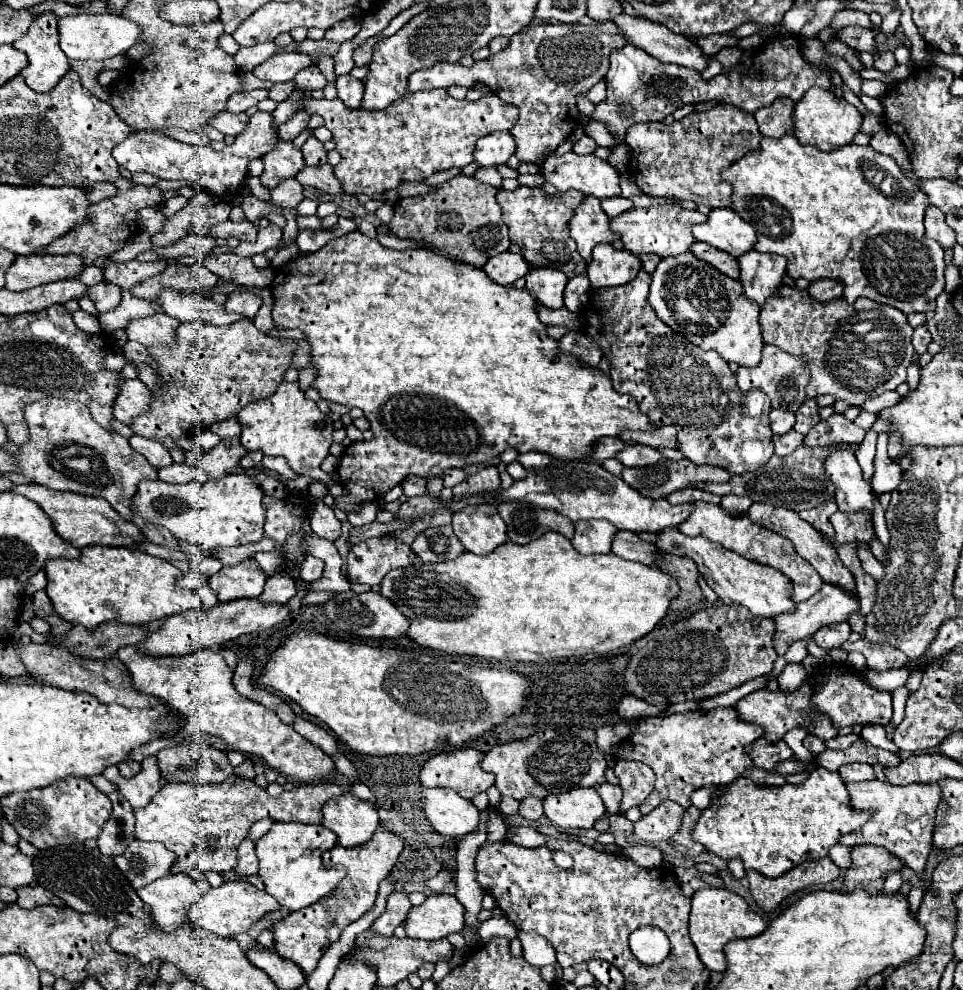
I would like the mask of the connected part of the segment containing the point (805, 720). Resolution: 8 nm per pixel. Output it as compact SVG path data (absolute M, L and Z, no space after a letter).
M806 678L806 680L802 682L802 686L800 686L798 690L794 690L794 692L784 692L784 690L770 692L770 690L764 688L764 690L752 692L752 694L748 694L746 698L742 698L742 700L736 704L736 710L738 710L738 714L740 714L744 720L762 726L762 728L766 730L764 738L766 738L768 742L772 742L772 744L776 744L778 740L782 740L784 734L786 734L788 730L792 730L792 728L804 728L804 730L808 730L812 736L818 736L818 738L822 738L822 740L826 742L826 740L834 738L834 736L838 734L838 728L832 724L830 718L826 718L826 716L822 716L822 714L818 714L818 712L812 710L812 688L814 688L814 686L812 686L812 678Z

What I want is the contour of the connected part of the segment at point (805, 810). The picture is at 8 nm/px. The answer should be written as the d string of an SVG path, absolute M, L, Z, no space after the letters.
M816 768L800 784L760 786L760 784L754 784L750 778L738 778L734 784L722 786L714 802L706 810L702 810L702 816L698 818L698 824L692 836L700 844L704 844L708 852L724 860L740 858L746 870L752 868L768 878L778 878L802 862L820 860L828 856L830 846L838 844L842 834L858 830L862 824L868 822L870 816L872 812L858 812L852 808L850 794L838 772Z

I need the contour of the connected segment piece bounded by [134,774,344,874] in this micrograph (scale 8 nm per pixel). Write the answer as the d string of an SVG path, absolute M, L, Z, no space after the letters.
M236 774L228 776L220 784L166 784L144 810L134 812L136 838L162 842L168 850L178 854L172 874L186 872L190 868L200 872L226 872L236 868L236 848L248 836L254 822L274 818L278 822L320 824L320 806L342 792L344 790L334 782L312 782L284 790L280 796L268 796L264 788Z

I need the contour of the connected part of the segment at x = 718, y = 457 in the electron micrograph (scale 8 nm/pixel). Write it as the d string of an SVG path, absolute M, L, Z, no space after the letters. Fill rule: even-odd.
M636 276L632 282L612 288L596 290L596 296L586 306L588 328L594 328L590 338L604 350L604 356L610 360L610 378L618 392L628 392L636 398L638 408L650 418L654 426L672 424L678 428L678 450L696 464L712 464L728 470L730 474L744 474L748 470L758 470L764 466L772 450L772 430L770 430L770 399L759 389L746 394L736 390L735 374L728 362L720 358L714 350L702 350L696 344L678 336L670 326L666 326L654 312L648 302L650 276Z

